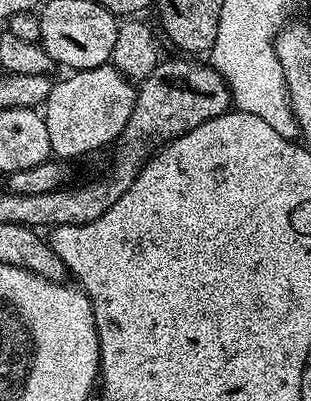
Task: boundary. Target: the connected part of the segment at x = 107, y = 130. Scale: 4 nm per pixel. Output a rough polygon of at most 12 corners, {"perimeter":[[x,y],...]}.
{"perimeter":[[111,65],[56,79],[42,104],[60,161],[115,144],[137,88]]}

